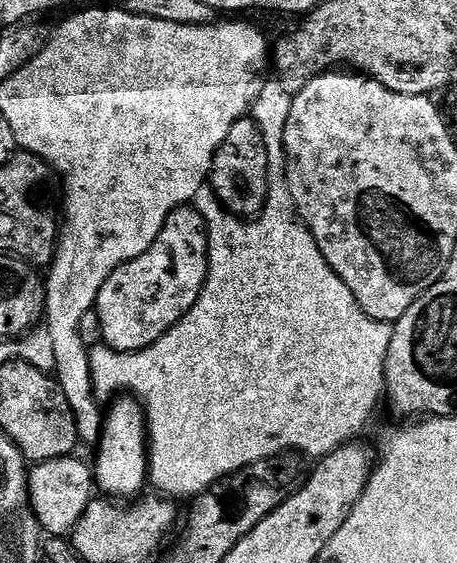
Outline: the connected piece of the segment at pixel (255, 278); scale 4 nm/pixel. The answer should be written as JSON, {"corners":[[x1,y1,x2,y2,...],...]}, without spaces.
{"corners":[[271,78,271,81,262,88,263,85,254,93,250,115,267,143,267,153,269,154,267,205,258,216,246,220,232,216,227,207,215,195,214,188,205,186,201,190,197,190,193,206,203,215,203,221,207,224,208,266,207,281,201,290,199,301,156,344,150,344,139,352,118,352,108,348,104,343,90,349,89,366,91,367,91,380,95,383,96,397,100,401,107,402,120,394,130,394,142,404,143,415,147,417,149,433,149,484,156,493,168,498,180,498,179,496,194,498,214,489,216,487,214,484,218,480,226,481,250,464,259,464,262,460,279,458,292,450,296,453,304,452,307,456,315,456,314,458,328,456,330,452,336,452,344,444,350,444,356,438,362,437,359,435,362,434,363,427,374,418,375,411,379,408,379,399,382,401,385,396,387,355,389,354,389,342,395,333,394,327,386,320,369,318,369,314,365,314,365,310,361,310,361,306,357,302,357,298,353,298,349,286,345,286,343,279,325,262,311,229,299,219,293,202,293,194,289,194,287,151,283,148,293,93,285,90,285,86,278,78]]}

